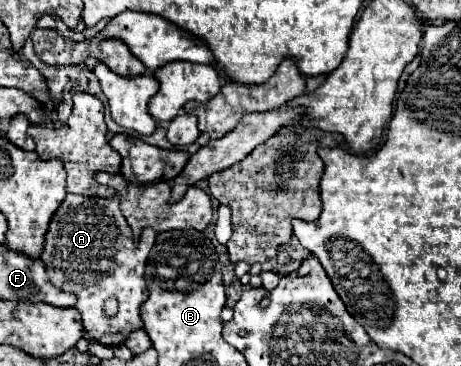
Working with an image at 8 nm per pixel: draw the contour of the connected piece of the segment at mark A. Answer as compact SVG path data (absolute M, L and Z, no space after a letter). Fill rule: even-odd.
M67 194L63 204L57 208L49 224L41 260L49 280L57 288L77 296L75 308L81 312L83 330L87 332L89 340L105 346L119 346L133 330L143 328L139 308L149 296L145 286L145 264L155 236L157 234L147 228L135 244L133 232L119 210L117 198L87 198ZM109 296L119 300L119 312L113 318L103 314L103 304Z

